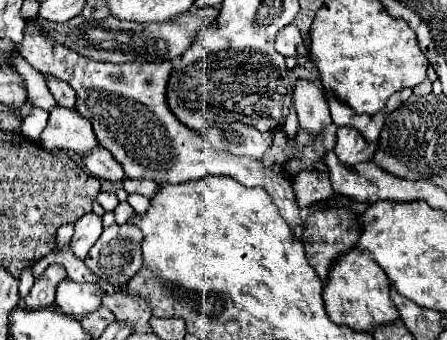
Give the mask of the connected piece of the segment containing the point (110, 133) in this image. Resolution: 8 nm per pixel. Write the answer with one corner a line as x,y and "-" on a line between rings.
34,24
26,26
24,40
20,42
20,56
36,68
46,78
56,78
68,82
76,90
76,110
80,116
92,122
96,140
112,152
112,156
122,164
128,178
148,178
158,184
162,182
188,182
198,180
208,174
232,176
240,184
254,188
264,188
282,218
300,238
304,224
300,218
300,206
294,188
288,180
264,170
260,160
232,156
228,152
212,148
200,132
190,130
182,122
176,122
172,110
166,102
166,82
172,70
172,62
164,64
106,64
88,58
80,58
74,50
64,46
54,46
48,38
40,36

